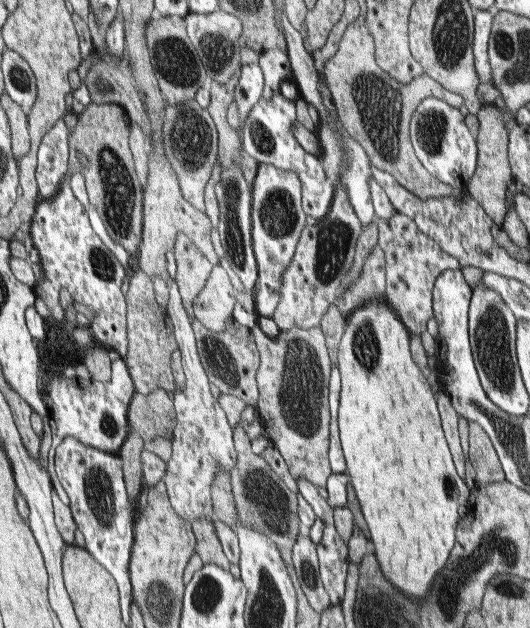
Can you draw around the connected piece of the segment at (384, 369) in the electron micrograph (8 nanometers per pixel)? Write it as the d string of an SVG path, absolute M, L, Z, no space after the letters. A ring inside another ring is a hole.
M373 302L364 305L361 309L352 311L347 319L344 335L338 346L339 373L342 375L342 390L340 392L340 409L338 409L338 421L340 421L340 439L342 449L347 461L347 473L350 475L350 484L354 487L356 498L360 504L361 515L367 523L371 550L375 553L381 575L396 589L400 589L406 597L412 597L412 601L422 601L428 597L435 578L444 570L453 548L455 547L455 532L464 520L463 509L467 506L466 499L470 499L470 490L465 481L456 472L452 455L448 449L447 439L441 424L441 415L437 407L437 401L424 373L410 353L410 333L404 323L398 319L398 315L387 305L387 302Z

